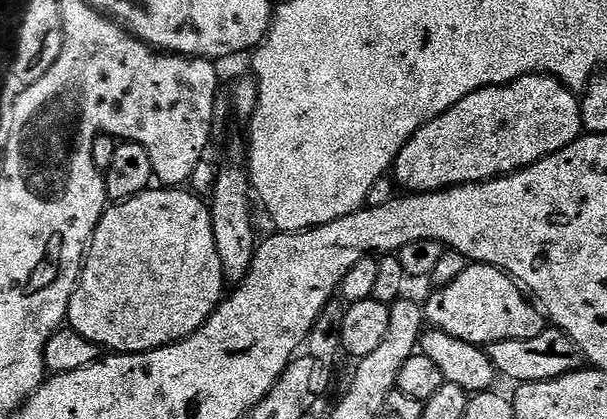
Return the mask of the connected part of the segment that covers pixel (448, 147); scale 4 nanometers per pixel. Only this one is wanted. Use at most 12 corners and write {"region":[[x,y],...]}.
{"region":[[545,73],[473,91],[408,139],[432,193],[527,169],[581,136]]}

